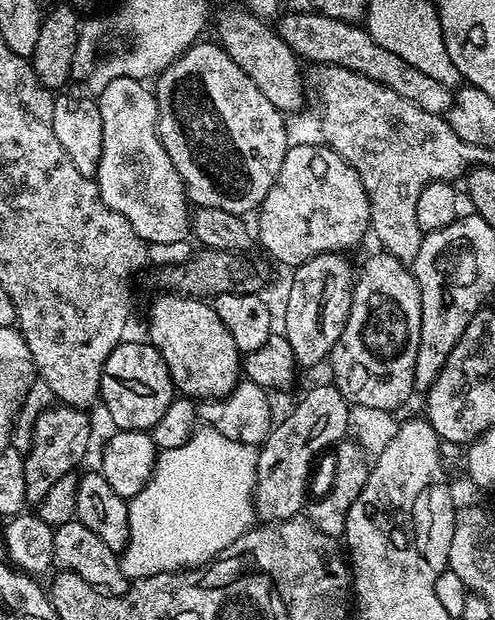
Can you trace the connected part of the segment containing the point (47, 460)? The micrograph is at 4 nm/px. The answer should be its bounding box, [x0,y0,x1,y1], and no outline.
[24,404,88,504]

